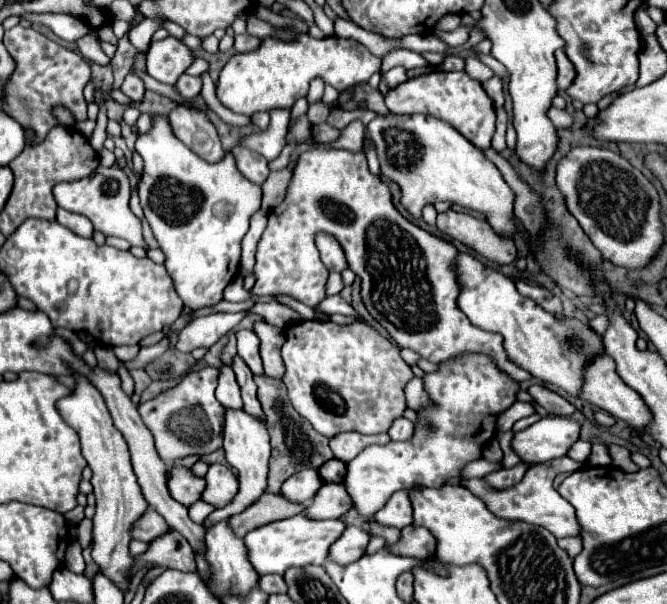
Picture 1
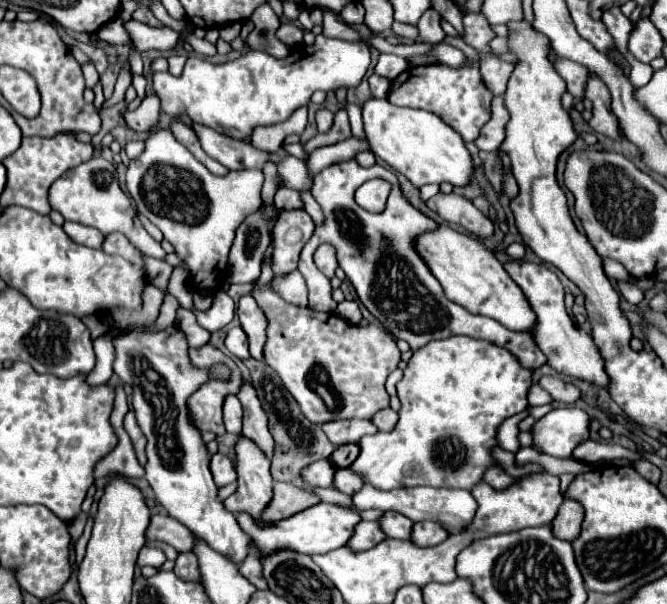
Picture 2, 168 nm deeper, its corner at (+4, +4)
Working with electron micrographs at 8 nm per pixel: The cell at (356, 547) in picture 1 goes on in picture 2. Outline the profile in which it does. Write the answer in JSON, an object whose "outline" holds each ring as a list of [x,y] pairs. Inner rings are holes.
{"outline":[[[361,521],[357,527],[355,527],[355,533],[353,533],[353,539],[347,543],[353,551],[365,551],[365,549],[371,549],[375,547],[375,543],[381,543],[385,537],[385,533],[381,531],[379,523],[377,521]]]}

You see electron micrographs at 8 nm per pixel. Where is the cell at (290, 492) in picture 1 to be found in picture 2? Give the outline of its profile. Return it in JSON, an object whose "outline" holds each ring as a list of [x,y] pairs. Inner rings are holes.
{"outline":[[[321,459],[321,461],[307,465],[307,469],[303,469],[301,481],[303,481],[303,487],[315,487],[315,485],[331,487],[333,475],[335,475],[335,465],[329,459]]]}

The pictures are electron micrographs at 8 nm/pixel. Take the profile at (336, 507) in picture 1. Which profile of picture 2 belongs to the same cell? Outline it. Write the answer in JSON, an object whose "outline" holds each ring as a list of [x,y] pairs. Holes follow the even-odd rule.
{"outline":[[[349,467],[337,469],[333,487],[339,489],[339,491],[343,491],[343,493],[347,493],[347,495],[351,495],[351,493],[357,493],[363,487],[363,477],[359,477],[359,473],[355,473]]]}

